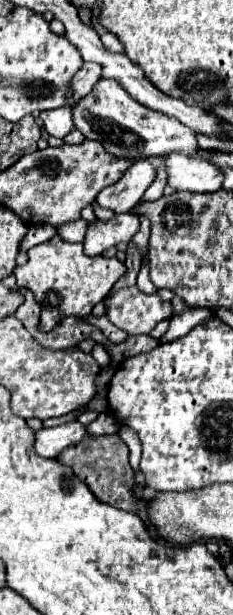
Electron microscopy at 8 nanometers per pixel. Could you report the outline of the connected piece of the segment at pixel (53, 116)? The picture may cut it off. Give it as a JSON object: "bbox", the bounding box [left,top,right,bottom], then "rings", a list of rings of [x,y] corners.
{"bbox":[40,108,74,138],"rings":[[[58,108],[58,110],[46,110],[40,114],[44,120],[44,128],[50,136],[54,138],[64,138],[74,130],[74,120],[72,120],[72,110],[70,108]]]}

